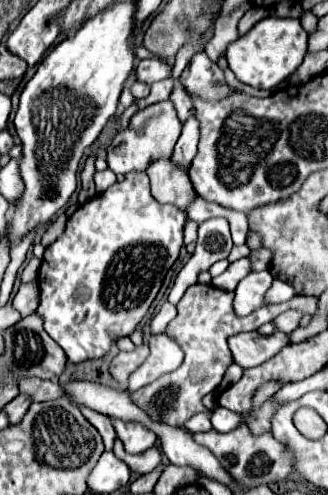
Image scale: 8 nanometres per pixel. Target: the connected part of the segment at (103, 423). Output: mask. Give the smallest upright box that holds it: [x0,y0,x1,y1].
[78,406,116,451]

